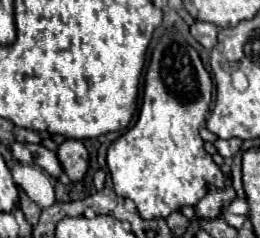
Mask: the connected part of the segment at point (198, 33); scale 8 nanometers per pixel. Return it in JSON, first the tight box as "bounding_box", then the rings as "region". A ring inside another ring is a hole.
{"bounding_box":[190,22,218,50],"region":[[[194,22],[190,26],[190,34],[206,48],[206,50],[212,50],[212,46],[216,44],[216,36],[218,36],[218,30],[214,24],[210,22]]]}

